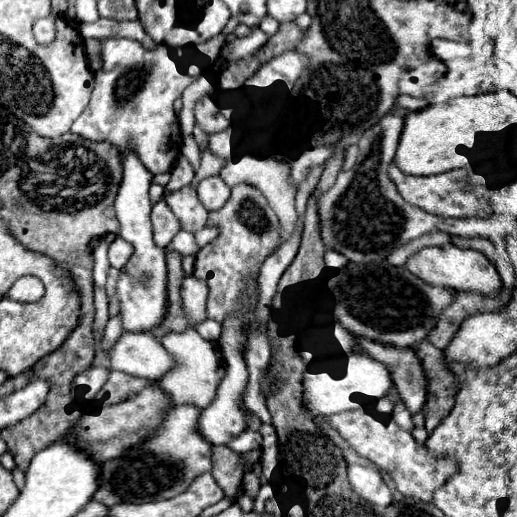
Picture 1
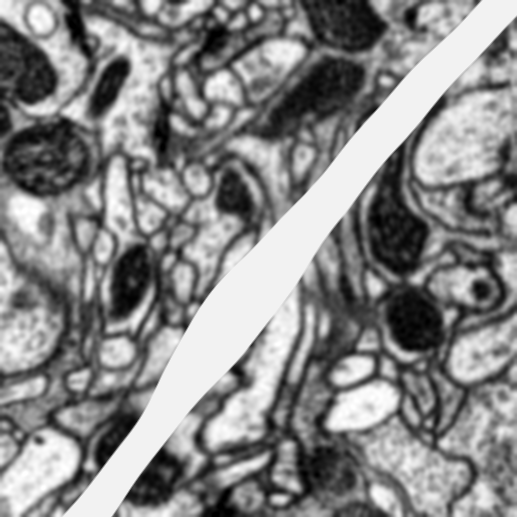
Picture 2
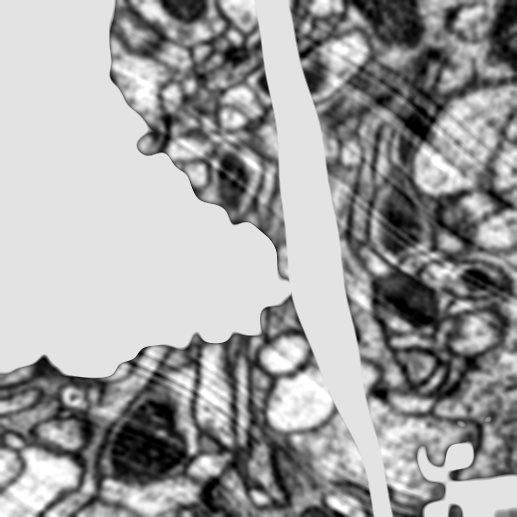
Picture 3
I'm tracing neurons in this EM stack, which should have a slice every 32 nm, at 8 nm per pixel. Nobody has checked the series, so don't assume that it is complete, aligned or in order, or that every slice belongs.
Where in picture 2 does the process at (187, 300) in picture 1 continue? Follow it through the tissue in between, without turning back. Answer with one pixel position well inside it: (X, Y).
(182, 275)

